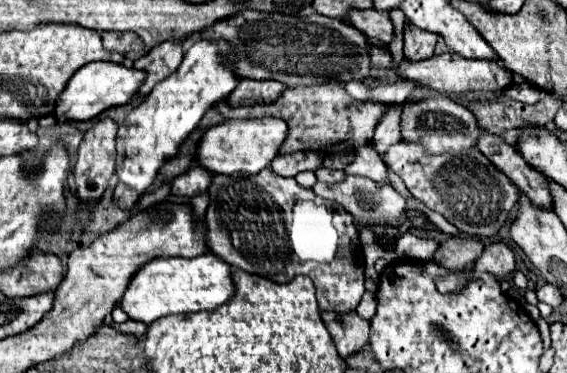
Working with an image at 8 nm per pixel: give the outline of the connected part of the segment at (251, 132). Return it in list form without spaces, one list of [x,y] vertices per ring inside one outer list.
[[[264,117],[264,119],[248,119],[248,121],[224,121],[204,133],[204,139],[200,139],[200,147],[196,151],[198,163],[214,173],[260,173],[262,169],[270,167],[274,157],[278,155],[284,139],[288,137],[288,125],[284,119]]]

